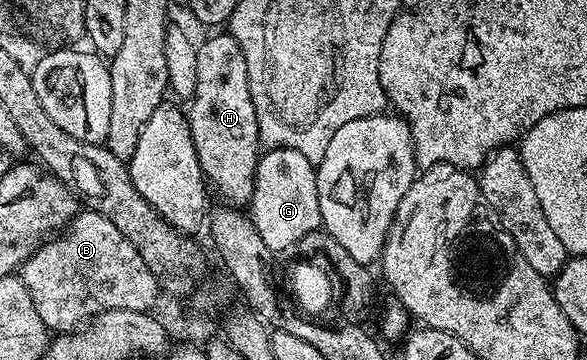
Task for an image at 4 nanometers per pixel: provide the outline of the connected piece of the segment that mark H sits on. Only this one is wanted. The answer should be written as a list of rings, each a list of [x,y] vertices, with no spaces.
[[[227,32],[216,34],[213,38],[208,38],[203,43],[202,41],[197,45],[196,55],[198,56],[198,84],[194,96],[190,100],[192,107],[187,107],[186,113],[188,115],[188,127],[192,133],[194,140],[194,152],[198,152],[198,164],[200,170],[204,174],[205,179],[210,183],[211,189],[221,194],[223,201],[227,205],[237,208],[244,208],[252,201],[252,193],[254,192],[254,176],[256,175],[256,166],[260,163],[260,156],[262,147],[260,144],[260,133],[258,132],[258,116],[254,112],[254,100],[250,100],[250,76],[246,76],[246,56],[242,56],[242,48],[238,44],[238,40],[234,40],[234,36]]]

